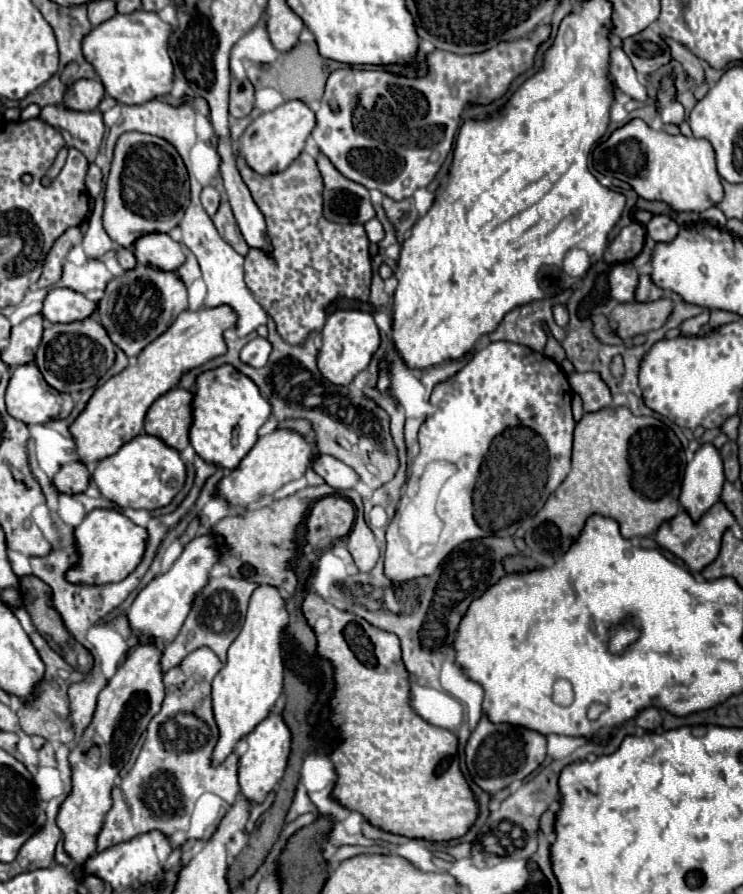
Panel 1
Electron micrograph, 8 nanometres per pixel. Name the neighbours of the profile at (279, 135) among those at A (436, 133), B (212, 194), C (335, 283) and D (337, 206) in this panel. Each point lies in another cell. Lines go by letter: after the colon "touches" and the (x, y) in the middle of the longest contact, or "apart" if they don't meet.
A: touches (314, 126)
B: apart
C: touches (273, 172)
D: apart

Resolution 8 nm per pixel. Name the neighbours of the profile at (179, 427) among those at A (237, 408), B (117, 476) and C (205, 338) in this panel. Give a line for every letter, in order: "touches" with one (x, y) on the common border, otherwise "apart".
A: touches (190, 416)
B: touches (162, 441)
C: touches (152, 403)

